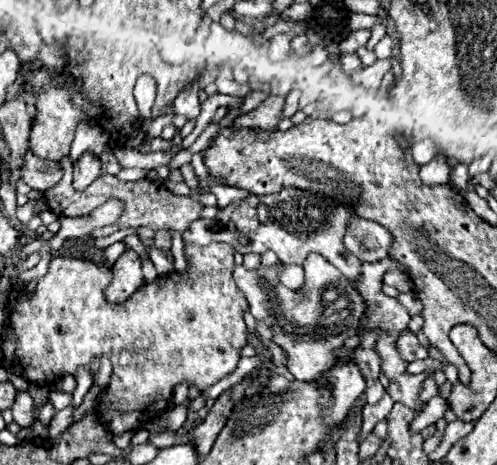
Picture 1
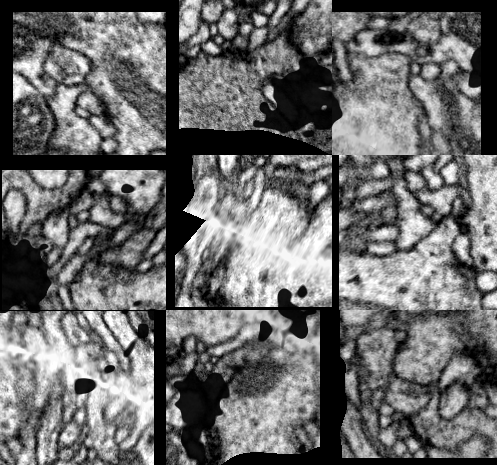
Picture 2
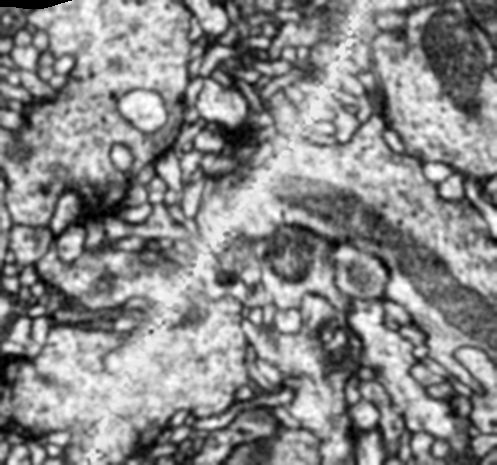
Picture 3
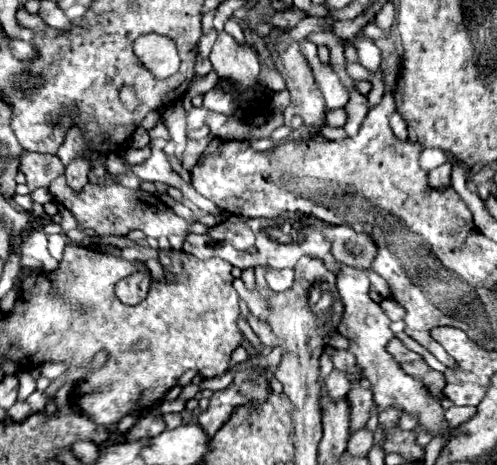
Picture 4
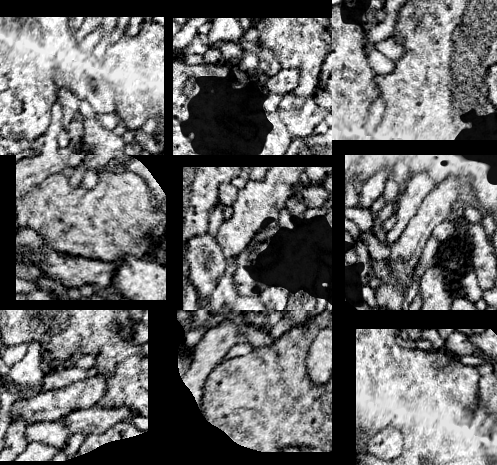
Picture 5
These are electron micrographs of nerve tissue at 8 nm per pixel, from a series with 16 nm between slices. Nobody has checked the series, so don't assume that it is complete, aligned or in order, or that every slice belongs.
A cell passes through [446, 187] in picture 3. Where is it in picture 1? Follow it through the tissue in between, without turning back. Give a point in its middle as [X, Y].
[438, 172]

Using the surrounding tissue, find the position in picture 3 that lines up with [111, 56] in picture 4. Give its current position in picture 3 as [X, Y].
[98, 118]

